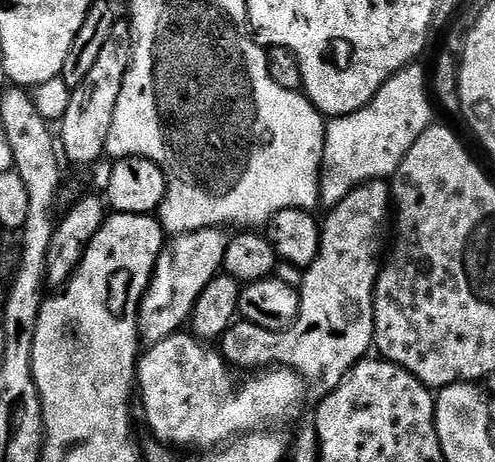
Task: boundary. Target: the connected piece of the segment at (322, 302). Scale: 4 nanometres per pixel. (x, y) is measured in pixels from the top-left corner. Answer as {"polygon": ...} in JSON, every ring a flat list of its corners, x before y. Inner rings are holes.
{"polygon":[[385,180,365,181,364,184,358,185,344,199,340,199,338,205,333,206,329,210,330,213,321,222,322,226,322,242,320,243,320,251,316,255,316,259,311,263,310,268,305,270,302,275,302,283,300,286,300,311,298,318,294,320,293,325,285,332,277,333,276,331,268,331,264,327,256,327,256,323,251,321,239,320,237,323,230,326,230,330,220,338,220,352,235,370,250,369,246,371,261,371,271,367,285,367,295,369,301,375,302,380,306,382,309,392,315,393,315,398,321,399,326,397,332,391,336,391,336,387,340,387,342,380,346,378,346,374,367,356,366,352,371,352,374,344,374,288,378,282,378,270,384,261,384,249,382,253,382,228,386,225,386,216,389,218,392,213,392,194,390,186]]}

